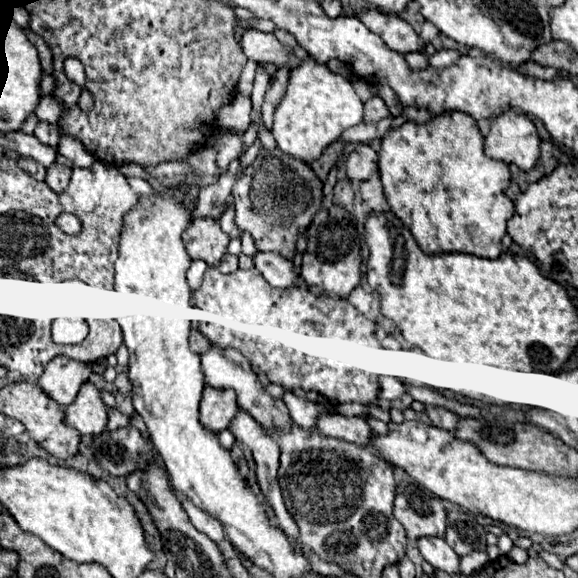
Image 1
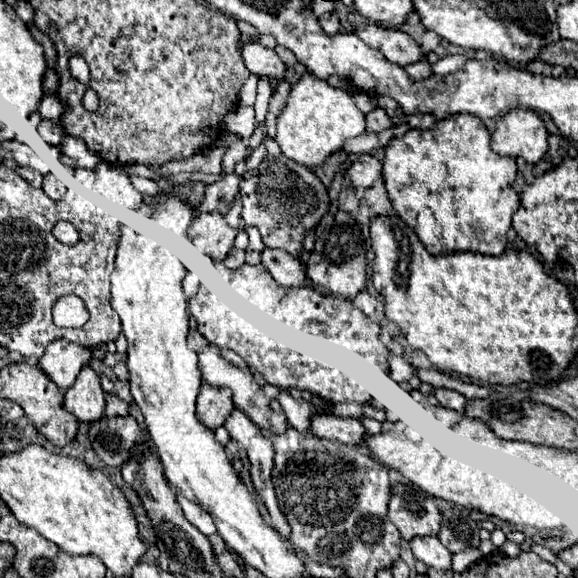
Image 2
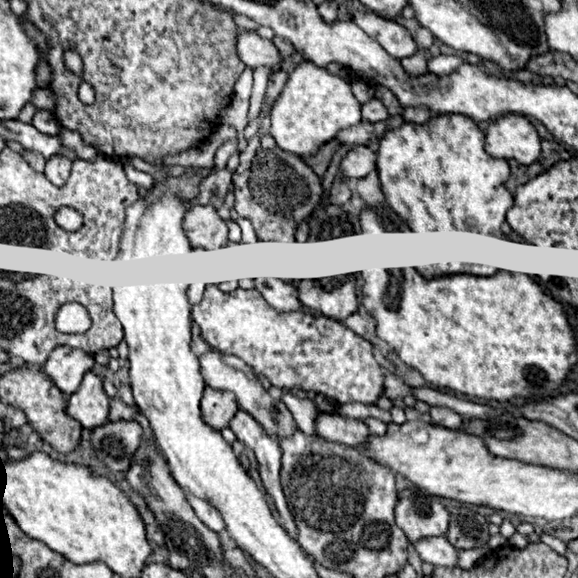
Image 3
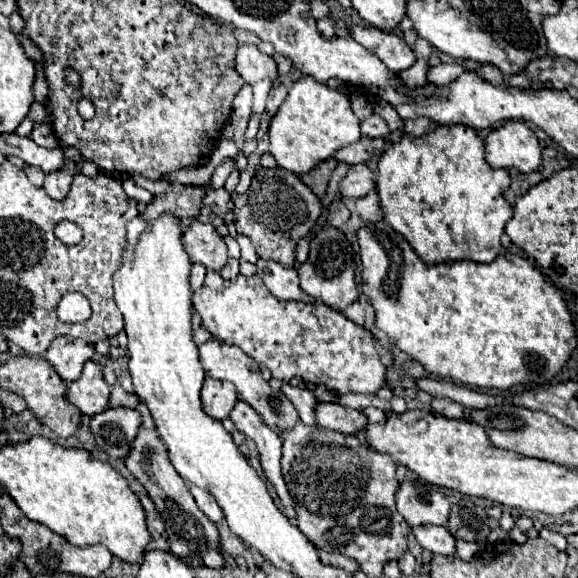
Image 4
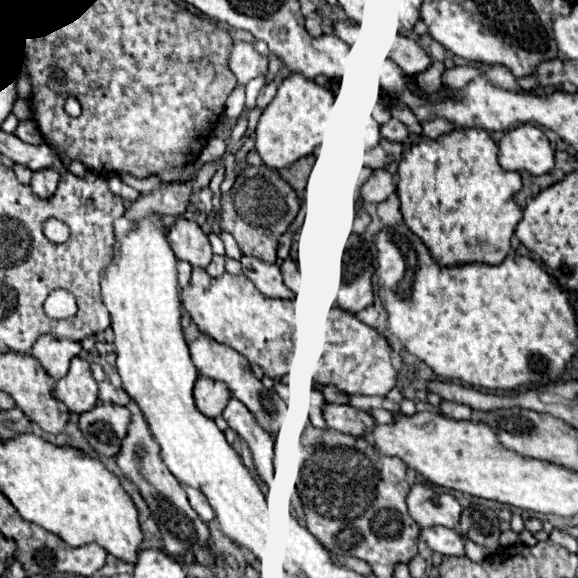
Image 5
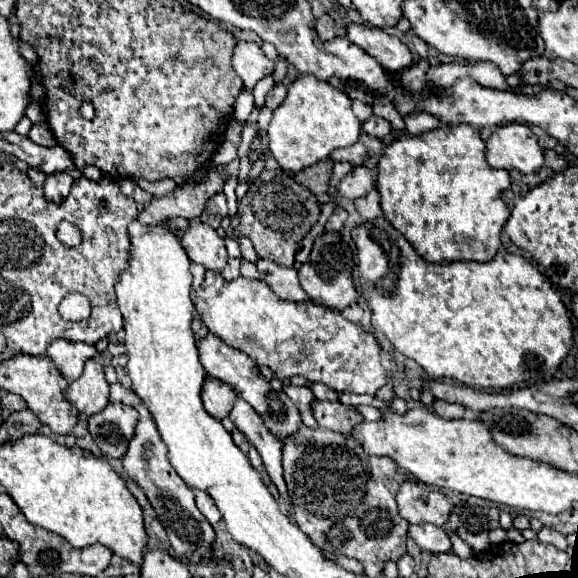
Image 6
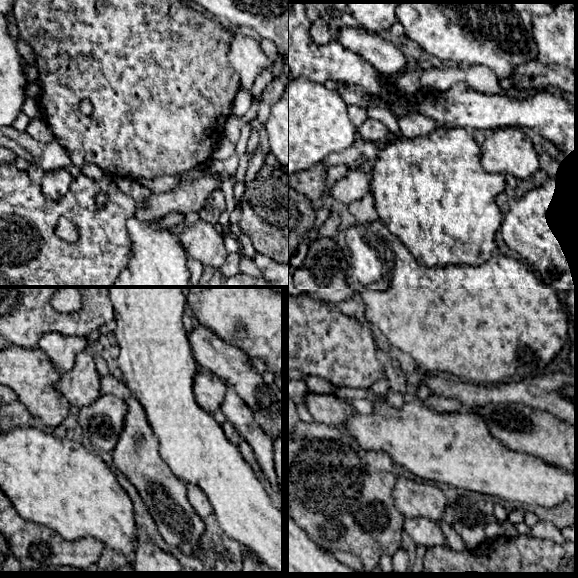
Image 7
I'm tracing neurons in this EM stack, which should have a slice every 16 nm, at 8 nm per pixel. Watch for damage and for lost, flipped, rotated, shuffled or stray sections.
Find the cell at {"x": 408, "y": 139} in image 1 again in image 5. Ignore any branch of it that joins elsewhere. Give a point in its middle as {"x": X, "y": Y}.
{"x": 452, "y": 192}

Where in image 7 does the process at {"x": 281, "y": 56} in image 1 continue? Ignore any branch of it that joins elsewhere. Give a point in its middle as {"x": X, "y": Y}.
{"x": 247, "y": 58}

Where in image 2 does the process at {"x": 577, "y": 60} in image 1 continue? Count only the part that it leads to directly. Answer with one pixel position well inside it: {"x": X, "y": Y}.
{"x": 564, "y": 53}

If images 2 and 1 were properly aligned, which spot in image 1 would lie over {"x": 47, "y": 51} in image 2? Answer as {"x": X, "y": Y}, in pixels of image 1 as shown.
{"x": 42, "y": 55}

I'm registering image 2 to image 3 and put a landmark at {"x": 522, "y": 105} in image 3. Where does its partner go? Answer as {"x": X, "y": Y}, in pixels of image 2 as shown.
{"x": 531, "y": 98}

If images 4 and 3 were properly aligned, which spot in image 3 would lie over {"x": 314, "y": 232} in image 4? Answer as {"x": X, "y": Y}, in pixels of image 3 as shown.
{"x": 315, "y": 212}

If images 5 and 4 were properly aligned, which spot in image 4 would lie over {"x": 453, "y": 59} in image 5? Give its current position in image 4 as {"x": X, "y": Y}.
{"x": 439, "y": 56}

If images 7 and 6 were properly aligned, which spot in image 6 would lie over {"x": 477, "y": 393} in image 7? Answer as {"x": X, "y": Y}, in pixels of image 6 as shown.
{"x": 482, "y": 399}

